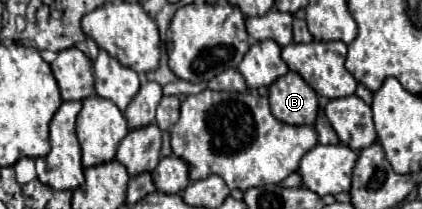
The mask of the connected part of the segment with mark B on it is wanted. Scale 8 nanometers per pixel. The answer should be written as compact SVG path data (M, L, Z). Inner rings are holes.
M289 71L269 87L271 113L287 125L315 127L319 101L317 93L303 81L301 75Z

